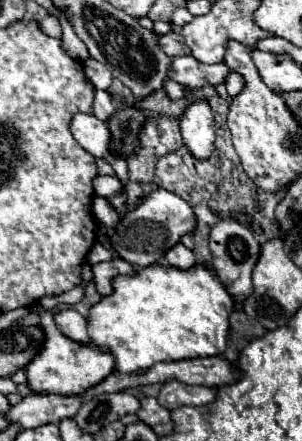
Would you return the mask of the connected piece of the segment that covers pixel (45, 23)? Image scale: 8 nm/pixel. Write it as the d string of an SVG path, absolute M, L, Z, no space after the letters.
M46 16L44 20L40 20L40 28L44 30L44 34L52 36L52 38L60 38L62 36L62 27L56 16Z

